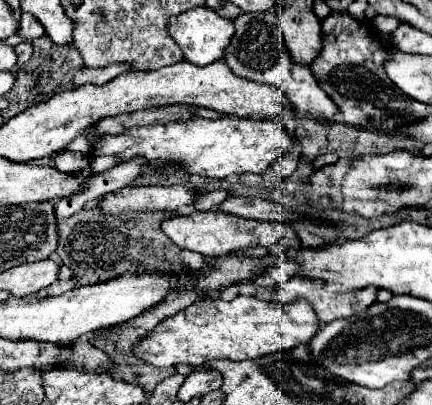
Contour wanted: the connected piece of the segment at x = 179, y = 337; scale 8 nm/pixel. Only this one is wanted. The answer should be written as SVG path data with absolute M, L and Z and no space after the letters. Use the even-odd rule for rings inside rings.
M237 295L231 301L207 297L185 307L177 315L163 319L133 347L133 353L155 367L191 365L197 369L213 359L243 361L281 349L293 349L295 345L309 343L317 329L319 319L307 301L277 305L275 301L259 301L243 295Z

